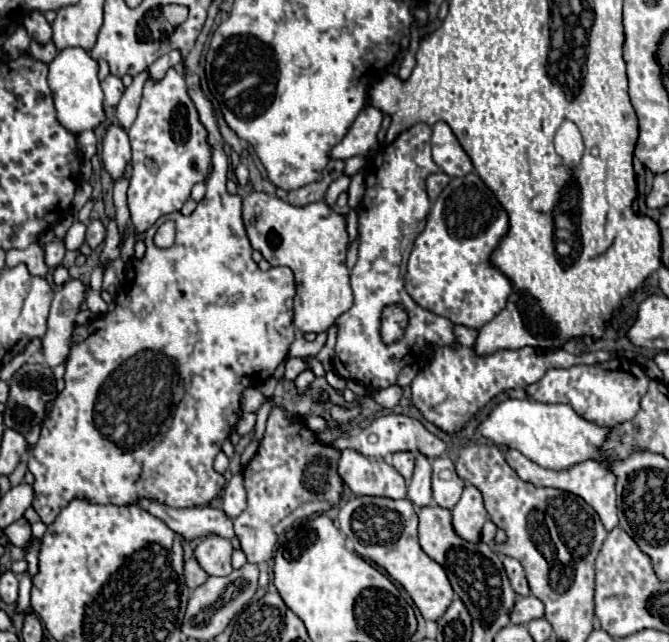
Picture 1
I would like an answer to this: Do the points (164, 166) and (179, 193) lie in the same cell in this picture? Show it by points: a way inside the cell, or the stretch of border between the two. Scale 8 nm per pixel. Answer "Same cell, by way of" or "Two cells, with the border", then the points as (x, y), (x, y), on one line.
Same cell, by way of (169, 188)

